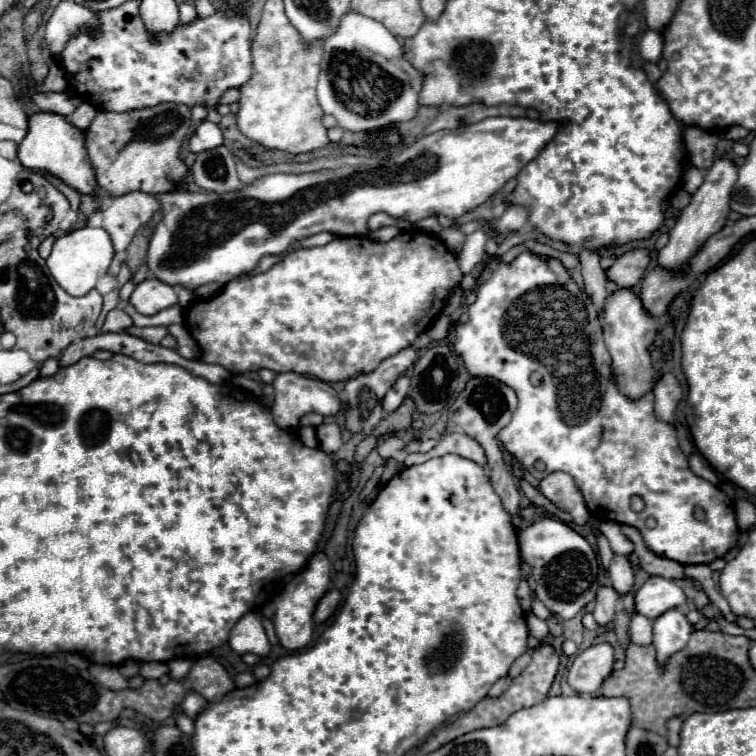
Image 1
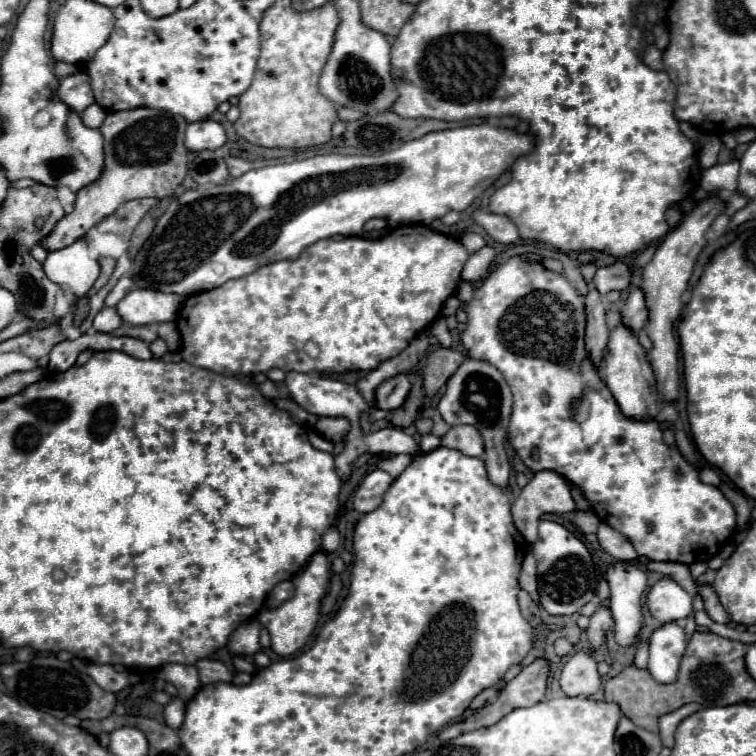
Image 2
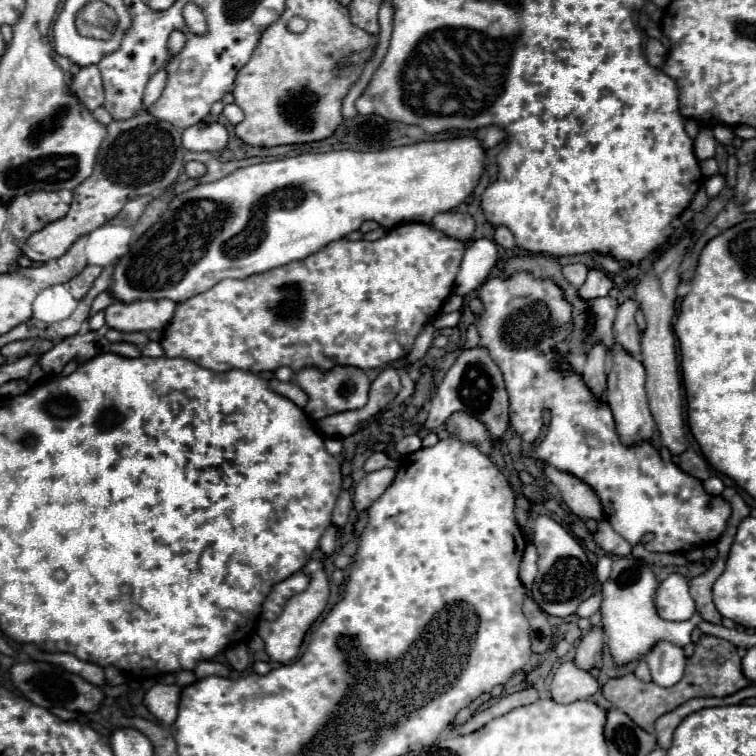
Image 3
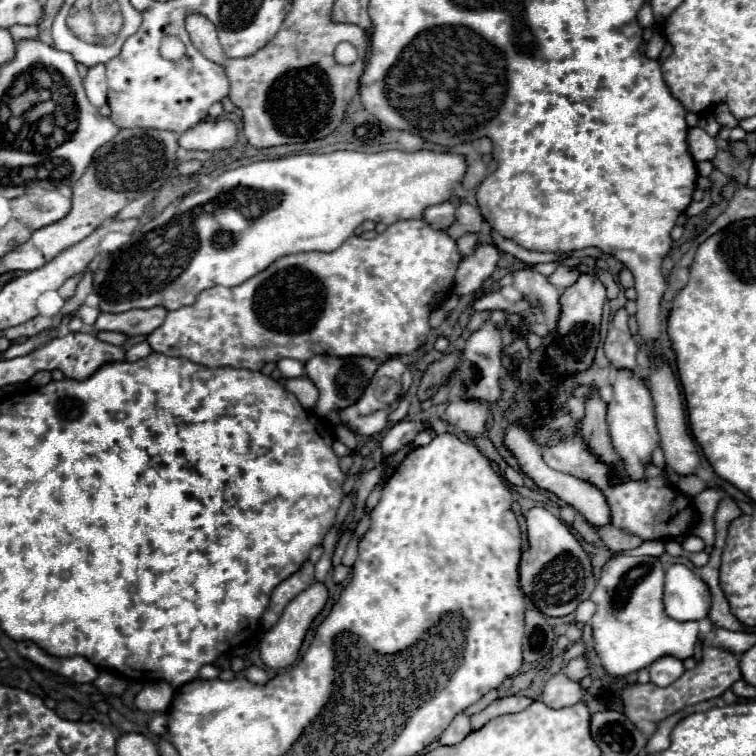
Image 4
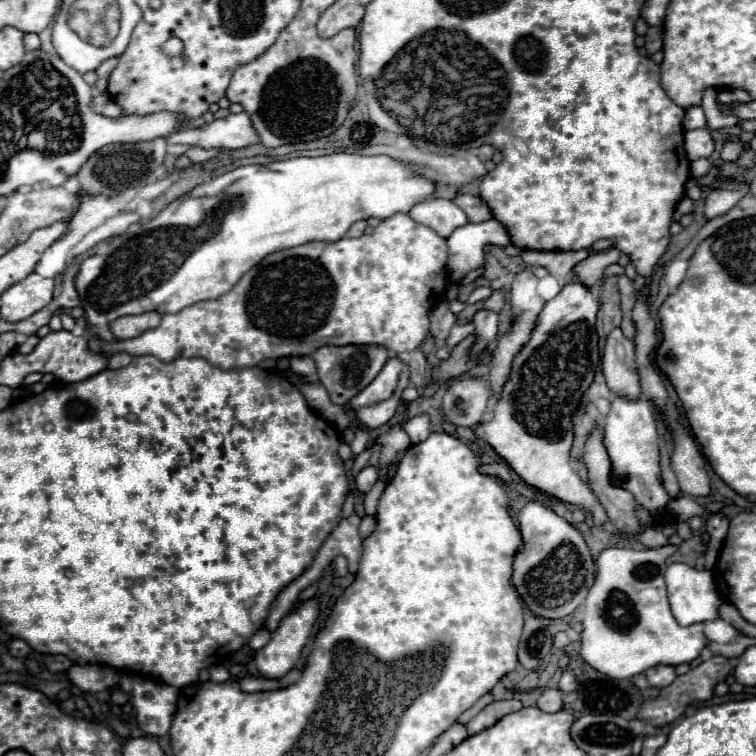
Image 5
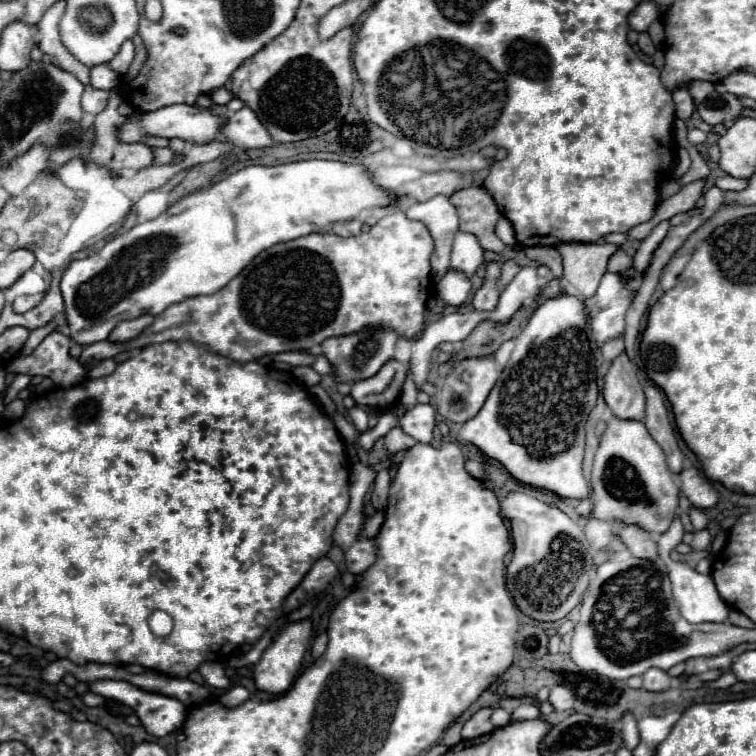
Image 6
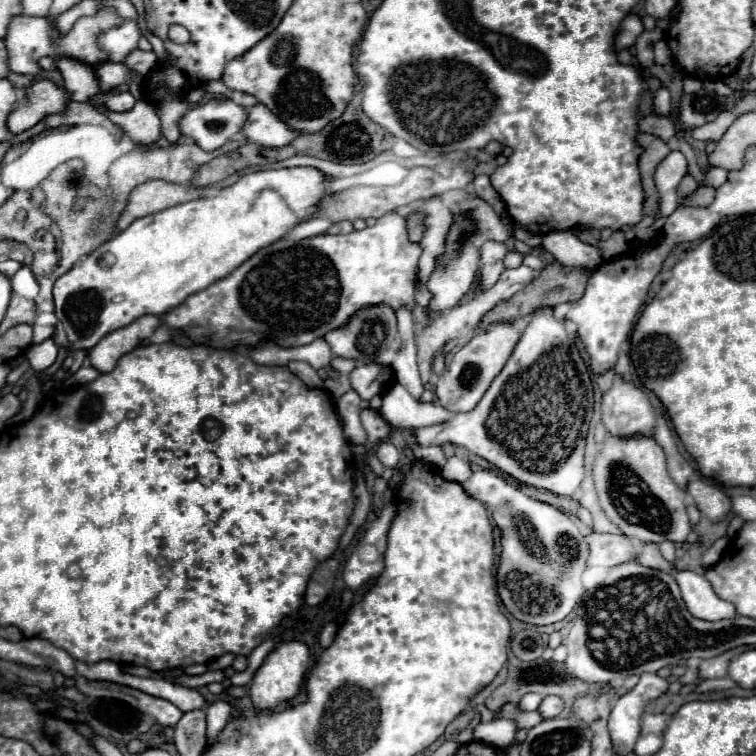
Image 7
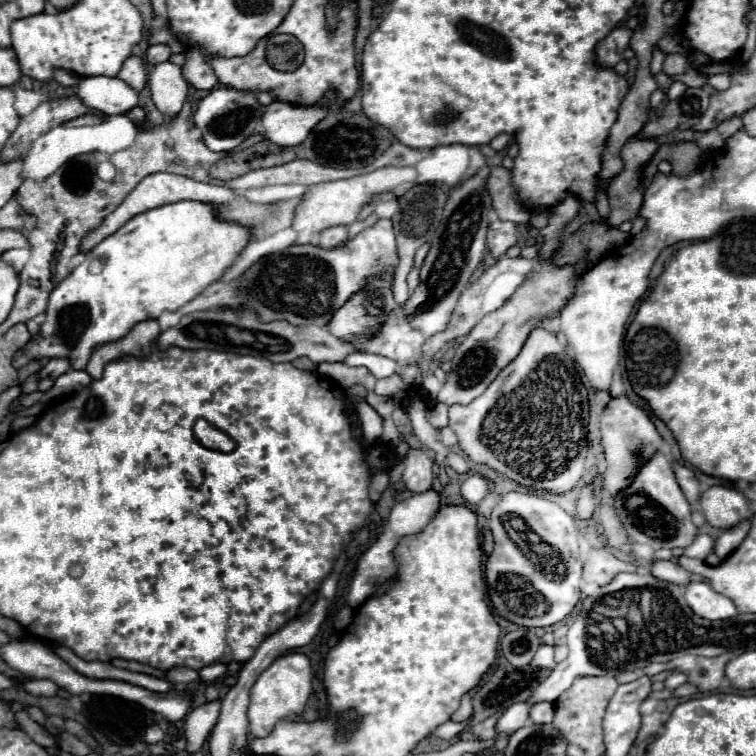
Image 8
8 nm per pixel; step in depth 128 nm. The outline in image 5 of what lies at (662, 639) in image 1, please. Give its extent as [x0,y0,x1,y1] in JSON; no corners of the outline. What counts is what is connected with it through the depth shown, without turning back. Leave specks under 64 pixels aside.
[646,664,676,688]

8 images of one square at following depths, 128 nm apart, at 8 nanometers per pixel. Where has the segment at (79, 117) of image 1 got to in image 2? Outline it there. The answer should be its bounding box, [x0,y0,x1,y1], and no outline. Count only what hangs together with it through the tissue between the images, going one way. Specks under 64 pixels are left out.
[80,104,106,128]

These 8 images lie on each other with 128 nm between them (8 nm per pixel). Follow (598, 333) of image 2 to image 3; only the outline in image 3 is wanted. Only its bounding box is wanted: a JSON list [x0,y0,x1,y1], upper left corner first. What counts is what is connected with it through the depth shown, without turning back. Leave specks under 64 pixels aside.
[584,342,610,398]

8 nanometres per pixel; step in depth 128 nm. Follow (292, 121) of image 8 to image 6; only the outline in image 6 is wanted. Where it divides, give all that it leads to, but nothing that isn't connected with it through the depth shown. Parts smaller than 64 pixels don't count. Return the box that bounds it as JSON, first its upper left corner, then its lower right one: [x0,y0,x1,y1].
[220,106,274,148]

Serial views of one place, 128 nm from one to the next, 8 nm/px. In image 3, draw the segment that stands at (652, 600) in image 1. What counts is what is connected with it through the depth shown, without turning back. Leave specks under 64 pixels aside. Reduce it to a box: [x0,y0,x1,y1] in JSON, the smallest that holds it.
[656,574,696,622]

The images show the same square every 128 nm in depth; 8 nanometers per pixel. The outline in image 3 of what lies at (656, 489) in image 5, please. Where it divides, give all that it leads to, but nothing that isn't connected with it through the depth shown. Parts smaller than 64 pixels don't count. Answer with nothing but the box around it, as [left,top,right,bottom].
[604,348,654,444]

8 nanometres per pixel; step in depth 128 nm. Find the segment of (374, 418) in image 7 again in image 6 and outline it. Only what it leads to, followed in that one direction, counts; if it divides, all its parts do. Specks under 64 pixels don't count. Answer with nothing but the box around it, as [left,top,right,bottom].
[348,406,368,432]

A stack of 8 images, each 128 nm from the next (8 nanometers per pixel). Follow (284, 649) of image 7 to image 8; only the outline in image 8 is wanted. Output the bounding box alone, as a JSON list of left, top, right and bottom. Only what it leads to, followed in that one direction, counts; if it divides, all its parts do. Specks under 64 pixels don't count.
[248,652,312,736]

